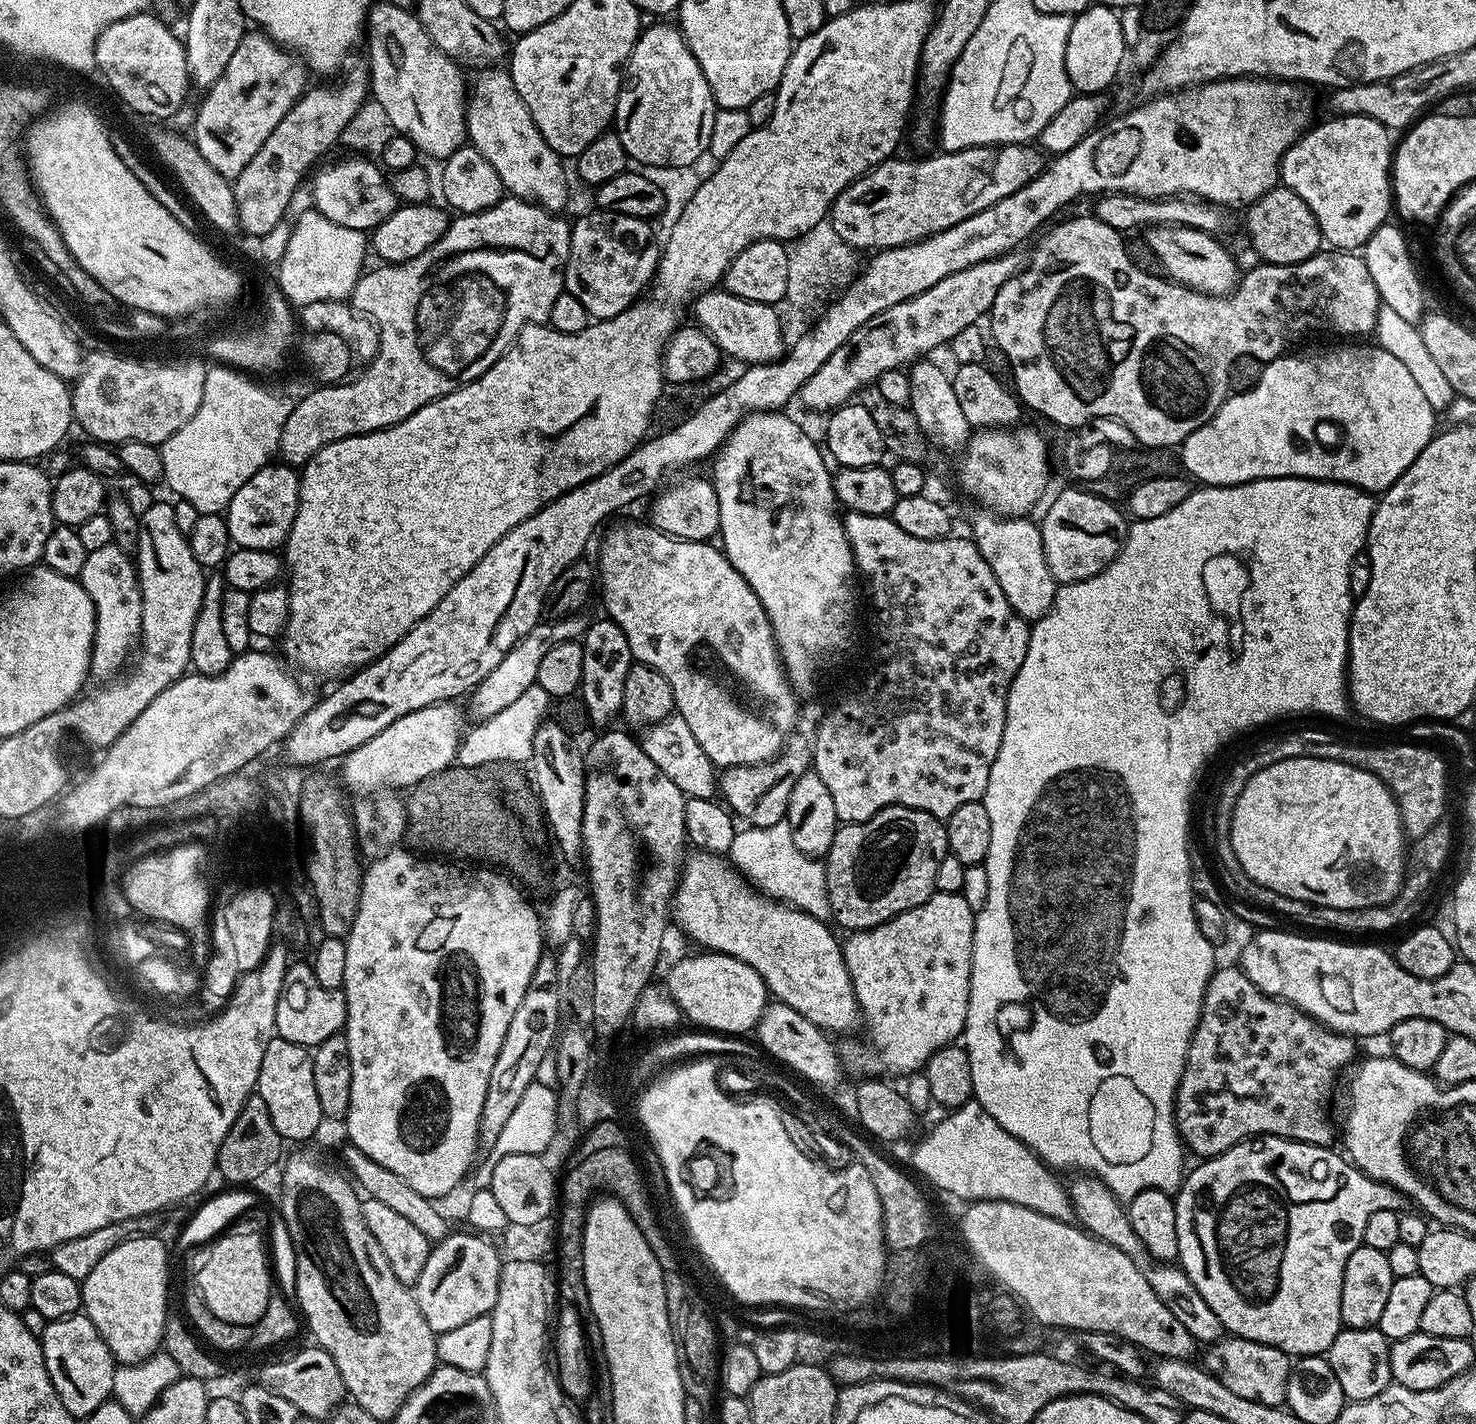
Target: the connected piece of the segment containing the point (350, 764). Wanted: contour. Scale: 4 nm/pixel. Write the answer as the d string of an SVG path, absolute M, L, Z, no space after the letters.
M441 702L426 706L422 710L414 710L402 718L398 718L398 722L390 722L390 726L386 726L386 730L382 730L382 734L374 734L374 738L370 738L370 742L362 742L362 746L350 750L339 765L339 767L341 766L340 776L344 779L343 787L345 789L353 788L356 794L376 794L381 790L399 790L398 788L408 790L428 775L451 768L457 763L457 752L466 732L465 713L461 709L460 713L455 708L456 706L452 702Z

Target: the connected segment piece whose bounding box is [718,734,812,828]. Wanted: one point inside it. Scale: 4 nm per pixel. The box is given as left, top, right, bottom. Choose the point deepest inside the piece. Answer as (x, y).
(759, 793)

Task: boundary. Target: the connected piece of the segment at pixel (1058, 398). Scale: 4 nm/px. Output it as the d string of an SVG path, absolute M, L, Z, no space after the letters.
M1095 215L1076 216L1073 220L1064 220L1057 228L1047 229L1048 237L1036 248L1036 253L1030 256L1030 263L1023 272L1019 272L1002 290L998 290L998 298L994 298L994 306L990 313L992 320L992 336L994 344L1000 347L1009 359L1011 383L1014 391L1023 394L1028 400L1025 409L1032 412L1041 412L1045 421L1051 417L1061 420L1065 424L1077 424L1085 420L1087 416L1093 416L1096 412L1105 415L1112 413L1122 418L1121 422L1134 432L1137 445L1145 448L1175 449L1184 443L1184 440L1198 426L1210 422L1217 410L1223 406L1224 401L1230 395L1228 389L1228 371L1232 363L1239 356L1253 356L1259 362L1276 360L1279 356L1289 351L1291 344L1299 342L1303 336L1311 332L1337 332L1340 338L1364 338L1367 334L1375 333L1381 308L1378 286L1374 286L1374 278L1370 278L1370 270L1366 270L1366 262L1363 255L1352 250L1321 250L1316 255L1306 258L1297 264L1267 264L1263 262L1256 269L1250 269L1243 273L1234 291L1226 296L1207 296L1204 292L1196 292L1193 288L1185 288L1183 284L1177 284L1163 275L1151 276L1143 272L1138 265L1132 264L1128 252L1124 249L1125 237L1116 232L1106 222L1097 220Z

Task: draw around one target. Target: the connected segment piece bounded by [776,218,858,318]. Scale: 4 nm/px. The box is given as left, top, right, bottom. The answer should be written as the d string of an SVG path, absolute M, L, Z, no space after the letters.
M829 219L818 222L813 229L798 238L785 243L786 250L786 294L777 304L777 312L782 316L796 318L802 313L820 294L827 284L840 288L852 282L857 275L857 253L848 243L843 242L838 232Z

